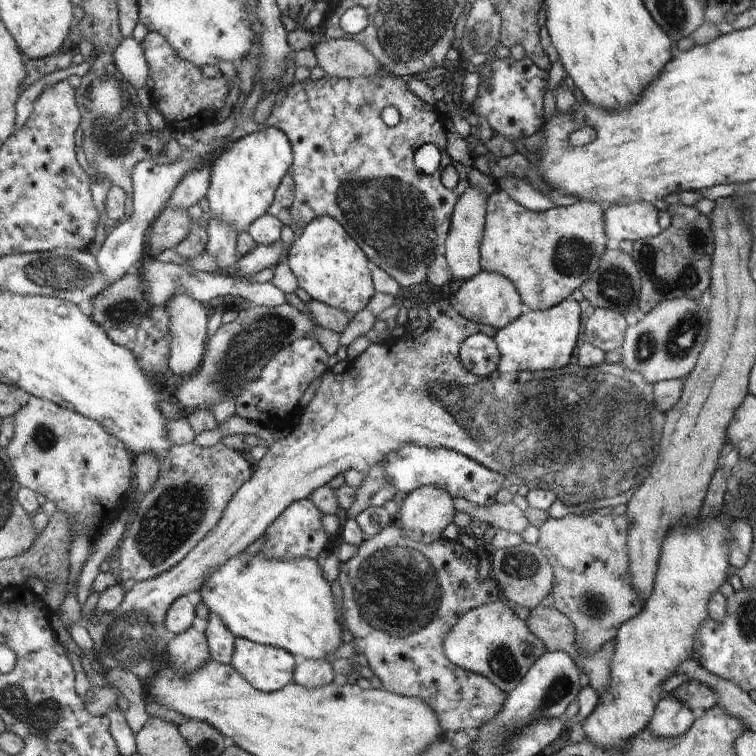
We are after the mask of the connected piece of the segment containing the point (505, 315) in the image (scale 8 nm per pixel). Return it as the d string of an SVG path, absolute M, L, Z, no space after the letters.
M480 270L472 279L454 286L451 302L458 313L471 321L482 323L500 330L517 319L525 307L516 287L505 276Z

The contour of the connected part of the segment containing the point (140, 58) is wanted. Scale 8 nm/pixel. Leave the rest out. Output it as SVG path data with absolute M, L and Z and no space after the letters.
M132 36L125 40L113 52L116 66L122 71L122 76L136 89L146 86L149 75L149 64L144 48Z

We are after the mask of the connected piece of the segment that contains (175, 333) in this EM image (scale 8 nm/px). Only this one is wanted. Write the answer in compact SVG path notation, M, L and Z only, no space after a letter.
M177 295L166 306L170 313L169 333L172 340L170 343L170 370L172 374L190 377L203 361L205 348L207 347L207 324L210 315L209 307L194 300L190 295Z

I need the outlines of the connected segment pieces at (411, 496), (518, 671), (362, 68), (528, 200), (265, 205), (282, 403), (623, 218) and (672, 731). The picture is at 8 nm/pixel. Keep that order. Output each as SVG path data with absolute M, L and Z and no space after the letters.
M424 485L407 494L396 522L409 537L428 544L442 536L442 530L452 522L454 514L456 510L446 489Z
M506 601L491 602L458 619L444 642L444 652L455 665L493 681L506 694L513 691L529 668L548 650L546 644L512 612Z
M353 38L324 39L312 48L317 64L326 75L350 80L356 77L374 77L383 66L370 51Z
M504 177L497 182L503 189L517 201L519 205L531 211L545 211L554 207L550 197L532 188L525 180L516 177Z
M264 127L233 141L211 165L209 187L205 192L211 208L211 218L224 219L239 233L252 226L254 220L268 212L281 180L290 173L293 147L289 137L276 127Z
M301 338L282 347L269 360L260 378L252 380L248 386L241 388L235 400L235 414L257 423L270 422L274 420L272 416L284 416L294 412L310 382L326 370L326 362L328 362L328 354L322 350L316 339Z
M633 202L627 205L605 205L605 231L615 244L622 240L637 241L660 235L658 210L652 203Z
M664 694L657 704L648 730L656 736L672 739L684 734L696 722L696 715L691 708L678 697Z

